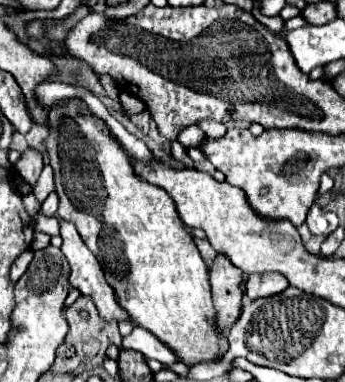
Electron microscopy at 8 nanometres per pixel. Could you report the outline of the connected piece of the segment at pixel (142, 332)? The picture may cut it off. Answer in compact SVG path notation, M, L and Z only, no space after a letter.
M134 325L132 333L122 337L122 349L134 349L138 353L142 353L148 359L156 359L160 363L176 363L174 353L162 343L158 341L152 333L148 333L146 329Z

